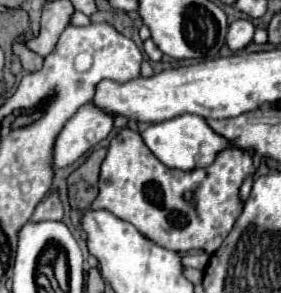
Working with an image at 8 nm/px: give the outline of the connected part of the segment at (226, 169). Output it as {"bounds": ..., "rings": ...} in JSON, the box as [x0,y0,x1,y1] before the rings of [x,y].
{"bounds":[90,129,252,255],"rings":[[[120,129],[110,141],[100,171],[100,193],[90,207],[108,209],[164,249],[178,253],[204,249],[212,255],[242,213],[238,191],[242,181],[252,173],[252,155],[242,149],[220,151],[208,167],[190,171],[170,169],[154,157],[138,131]]]}

